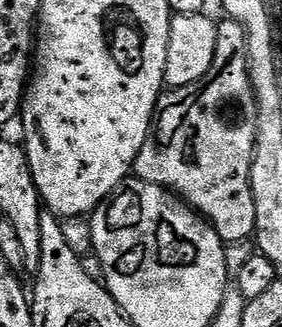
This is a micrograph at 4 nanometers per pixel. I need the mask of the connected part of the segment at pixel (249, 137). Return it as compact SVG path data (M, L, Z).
M226 18L223 21L218 24L216 58L212 58L212 66L205 78L196 84L167 91L159 99L156 126L151 127L140 154L134 159L132 172L137 179L173 190L195 212L209 220L223 242L232 245L249 241L256 232L256 202L252 194L250 171L258 141L258 98L250 81L246 30L236 20Z

